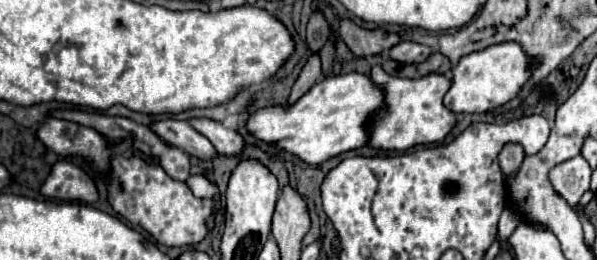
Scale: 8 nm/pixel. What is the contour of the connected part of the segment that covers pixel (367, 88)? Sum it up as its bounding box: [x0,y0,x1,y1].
[248,73,386,165]

